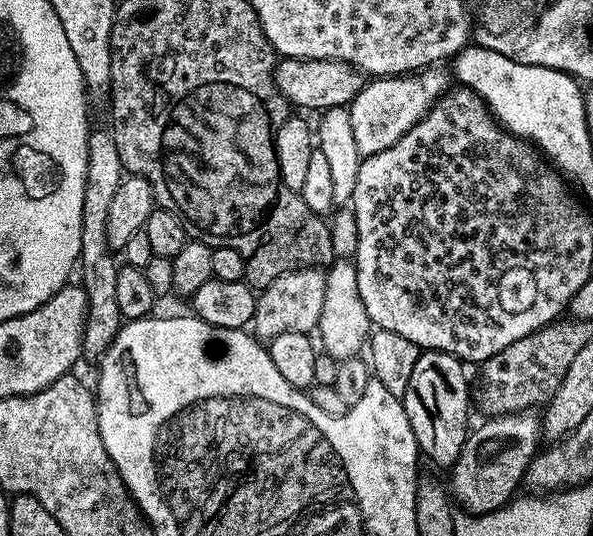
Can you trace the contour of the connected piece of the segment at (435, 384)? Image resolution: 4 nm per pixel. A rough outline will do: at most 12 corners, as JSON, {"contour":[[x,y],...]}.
{"contour":[[418,355],[403,406],[423,457],[453,468],[470,431],[461,359]]}

